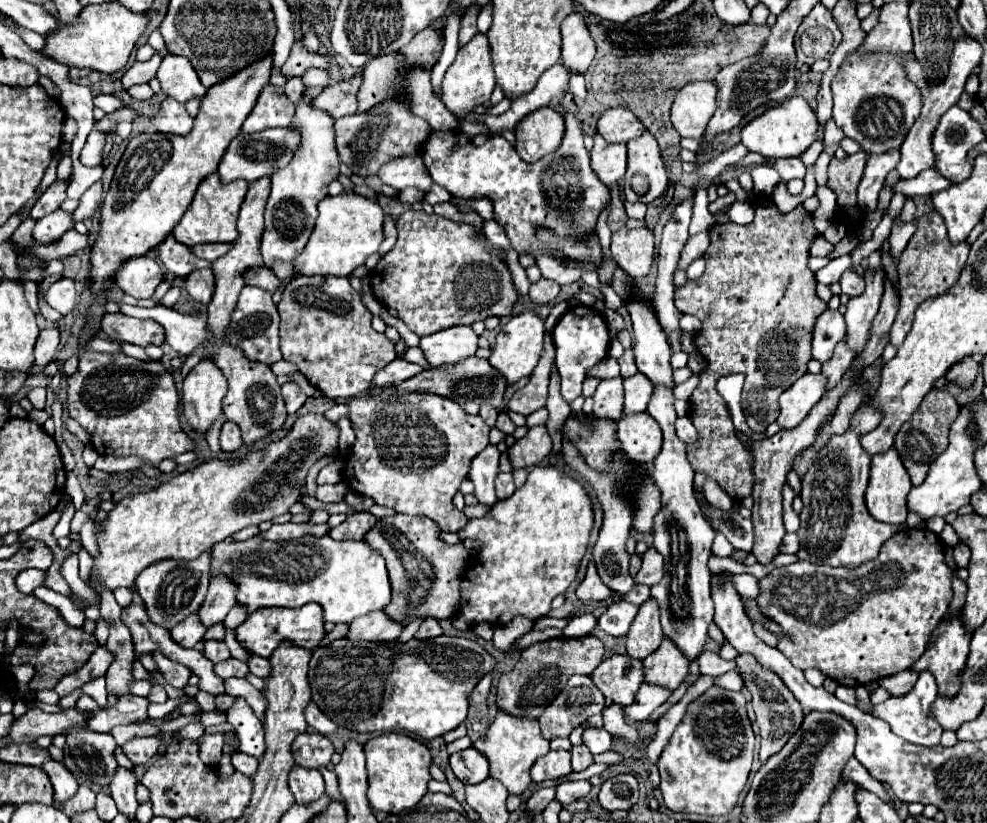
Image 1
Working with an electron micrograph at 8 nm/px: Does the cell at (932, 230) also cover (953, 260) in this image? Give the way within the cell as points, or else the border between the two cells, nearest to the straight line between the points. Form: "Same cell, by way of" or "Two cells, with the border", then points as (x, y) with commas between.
Same cell, by way of (933, 250)

